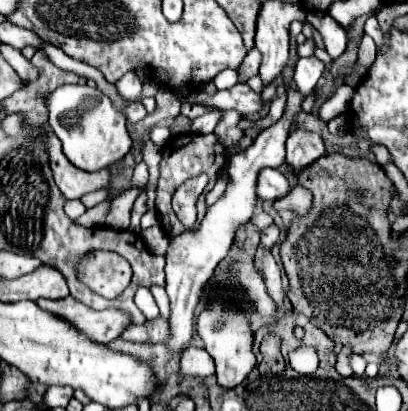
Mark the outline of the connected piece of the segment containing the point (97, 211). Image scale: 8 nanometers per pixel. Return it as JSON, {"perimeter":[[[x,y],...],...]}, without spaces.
{"perimeter":[[[102,202],[102,204],[98,204],[98,206],[86,210],[76,222],[82,224],[82,226],[86,226],[86,228],[100,226],[100,224],[104,224],[104,218],[106,218],[106,212],[108,212],[108,206],[110,206],[110,202]]]}

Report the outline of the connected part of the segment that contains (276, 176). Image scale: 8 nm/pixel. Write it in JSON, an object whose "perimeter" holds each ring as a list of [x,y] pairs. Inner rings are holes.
{"perimeter":[[[264,168],[256,180],[256,194],[260,200],[276,200],[288,192],[288,180],[280,170]]]}

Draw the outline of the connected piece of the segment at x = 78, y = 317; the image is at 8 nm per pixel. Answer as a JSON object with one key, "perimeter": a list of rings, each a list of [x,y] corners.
{"perimeter":[[[68,296],[64,300],[46,300],[46,298],[40,298],[40,302],[36,302],[36,304],[42,310],[46,310],[46,312],[66,320],[68,324],[72,322],[72,326],[76,330],[80,330],[90,340],[100,342],[100,344],[112,342],[130,324],[128,314],[124,314],[122,310],[114,310],[114,308],[92,310],[86,304],[74,300],[72,296]]]}

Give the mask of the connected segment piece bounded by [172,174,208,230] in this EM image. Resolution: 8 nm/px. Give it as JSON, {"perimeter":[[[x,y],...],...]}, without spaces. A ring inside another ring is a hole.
{"perimeter":[[[200,174],[200,176],[188,180],[172,198],[174,212],[188,230],[192,230],[196,226],[196,200],[202,194],[202,190],[206,188],[206,184],[208,184],[208,176]]]}

